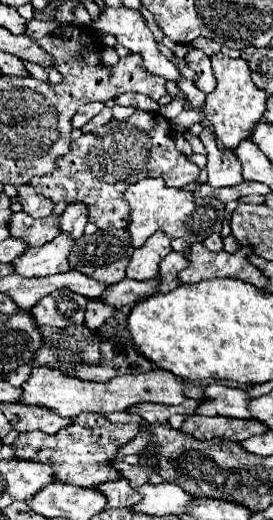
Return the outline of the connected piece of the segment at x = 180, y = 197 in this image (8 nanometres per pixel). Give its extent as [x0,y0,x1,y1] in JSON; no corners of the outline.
[123,179,225,247]

